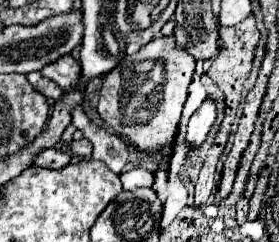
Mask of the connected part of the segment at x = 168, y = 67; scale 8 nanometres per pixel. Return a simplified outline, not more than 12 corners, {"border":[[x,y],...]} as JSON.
{"border":[[156,37],[104,77],[98,113],[144,157],[178,133],[194,57]]}

